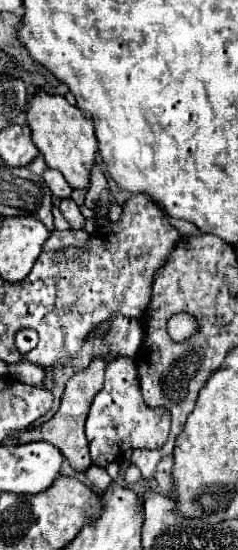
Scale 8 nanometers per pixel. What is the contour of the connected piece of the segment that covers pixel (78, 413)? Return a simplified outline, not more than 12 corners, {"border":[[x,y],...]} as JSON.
{"border":[[107,356],[73,374],[57,414],[17,436],[43,440],[69,464],[91,466],[85,420],[103,388]]}

